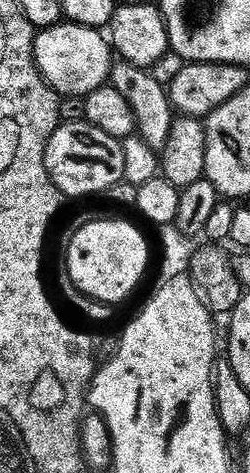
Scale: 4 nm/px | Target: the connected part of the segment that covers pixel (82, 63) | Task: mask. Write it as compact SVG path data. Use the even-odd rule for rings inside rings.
M60 22L52 28L42 29L35 37L35 65L48 86L60 97L87 97L90 92L108 83L113 65L113 48L108 37L100 29L85 25Z

